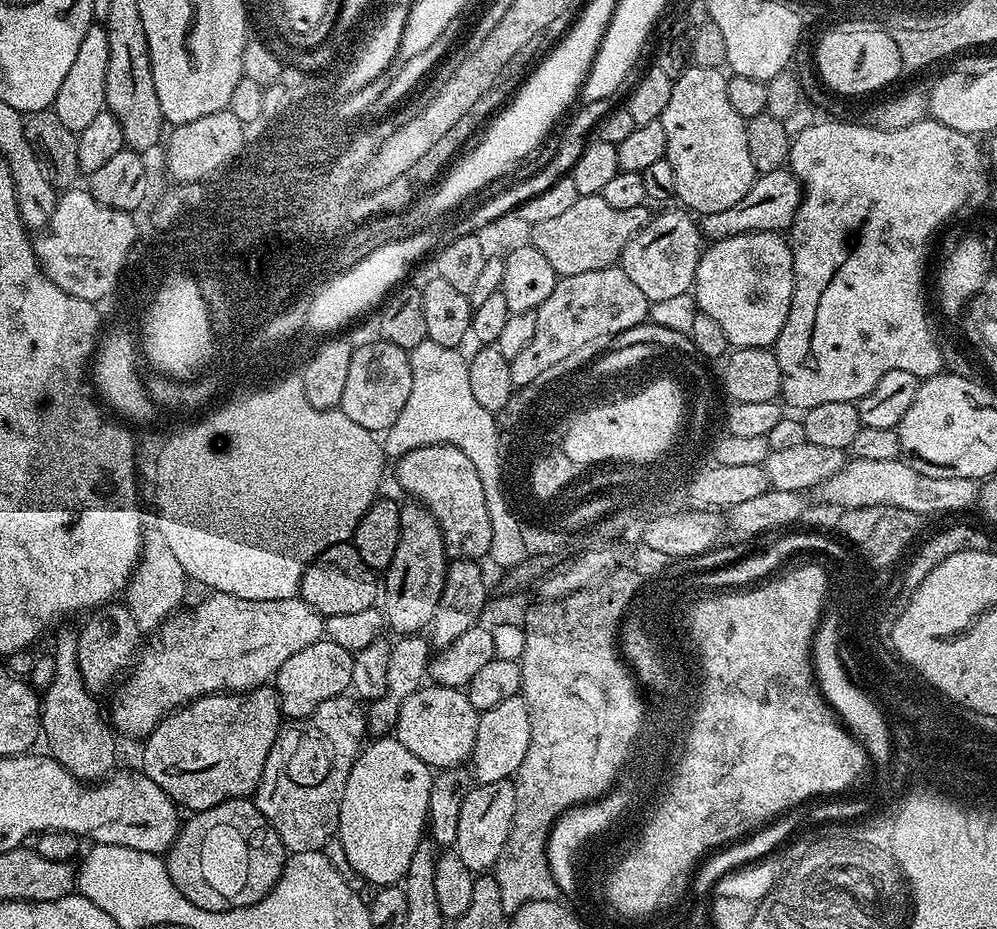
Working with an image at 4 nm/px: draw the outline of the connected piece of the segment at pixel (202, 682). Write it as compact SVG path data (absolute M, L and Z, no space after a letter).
M212 592L201 604L194 605L189 612L184 611L177 611L160 624L158 630L162 634L153 642L152 652L141 651L127 675L115 685L111 693L110 724L121 737L146 738L171 712L203 696L243 694L265 687L275 677L282 662L298 654L298 650L306 650L306 646L318 642L324 634L324 617L296 596L258 602Z

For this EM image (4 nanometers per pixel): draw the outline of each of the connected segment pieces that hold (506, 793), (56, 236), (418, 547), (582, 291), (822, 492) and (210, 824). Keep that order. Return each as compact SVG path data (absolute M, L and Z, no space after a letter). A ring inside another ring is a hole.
M511 779L502 782L486 782L476 784L468 789L462 803L462 810L458 815L458 834L454 851L458 858L462 858L462 863L466 865L466 870L474 874L488 874L493 871L506 846L506 838L510 838L510 826L514 822L514 810L516 809L516 785Z
M74 186L65 189L56 200L51 214L43 228L39 229L38 238L33 239L33 248L40 267L52 282L72 297L82 300L103 296L112 287L116 274L125 270L131 259L136 222L131 213L102 206L87 189Z
M401 503L398 546L394 549L394 558L390 558L390 566L382 572L382 611L389 629L404 628L400 630L420 634L431 625L442 598L449 563L436 519L421 504Z
M619 266L602 270L586 270L586 274L570 274L557 279L550 298L536 308L538 327L530 346L510 361L510 382L513 389L539 385L547 372L579 354L583 348L604 340L607 336L619 337L631 327L645 323L650 316L650 301Z
M849 459L834 478L826 478L818 489L818 495L837 509L862 506L894 506L902 510L914 510L922 518L940 516L943 512L960 512L977 503L981 481L970 478L930 478L930 474L918 474L911 463L903 459L890 462L866 462Z
M248 798L227 800L210 810L191 813L181 823L180 832L166 853L168 876L178 891L190 898L194 906L215 912L245 908L266 898L266 894L270 894L272 887L280 881L285 859L286 849L278 834Z

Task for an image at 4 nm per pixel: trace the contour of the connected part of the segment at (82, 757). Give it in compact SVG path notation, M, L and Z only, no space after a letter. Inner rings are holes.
M73 627L60 631L56 638L53 682L42 692L40 701L40 731L43 743L48 743L47 751L52 759L57 760L74 779L100 782L113 775L117 767L117 737L109 721L100 717L100 710L92 701L95 700L93 695L82 682L78 670L78 636Z

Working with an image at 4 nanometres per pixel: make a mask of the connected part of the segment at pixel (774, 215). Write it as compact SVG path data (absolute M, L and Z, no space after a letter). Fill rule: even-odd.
M787 167L757 175L750 190L746 190L743 198L739 202L734 202L734 206L730 206L730 210L721 210L718 214L703 217L703 235L709 241L715 242L747 232L783 233L792 227L801 195L800 181Z

